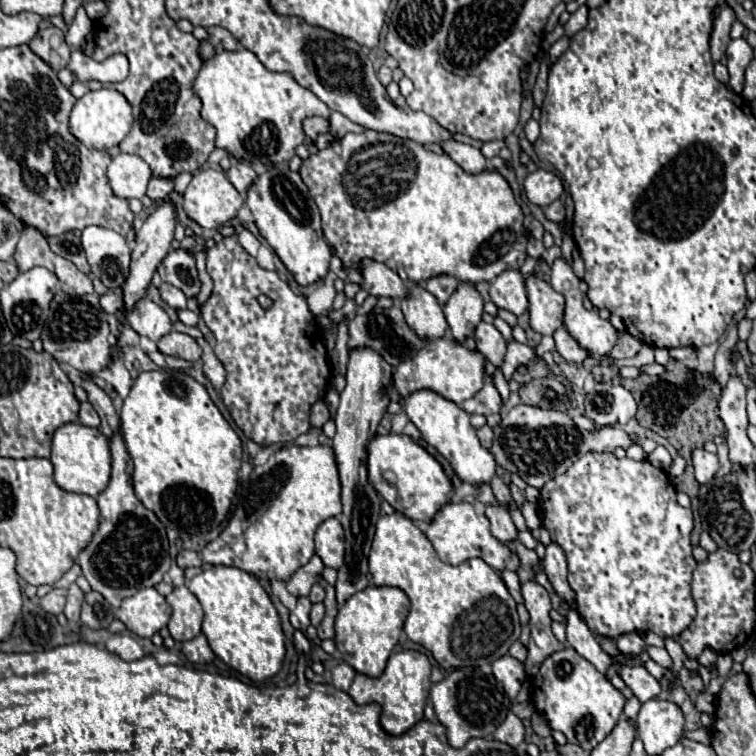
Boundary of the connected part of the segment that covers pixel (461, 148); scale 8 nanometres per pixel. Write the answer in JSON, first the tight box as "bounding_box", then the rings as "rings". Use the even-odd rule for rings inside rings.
{"bounding_box":[441,141,487,175],"rings":[[[443,141],[441,147],[445,149],[445,153],[465,171],[471,175],[483,173],[487,171],[487,159],[483,157],[483,153],[471,145],[463,145],[459,141]]]}

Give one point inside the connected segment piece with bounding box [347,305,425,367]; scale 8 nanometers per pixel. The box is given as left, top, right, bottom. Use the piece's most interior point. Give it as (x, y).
(385, 330)

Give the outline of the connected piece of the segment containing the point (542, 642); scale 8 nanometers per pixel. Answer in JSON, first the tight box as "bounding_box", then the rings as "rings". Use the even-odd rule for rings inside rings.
{"bounding_box":[521,581,563,675],"rings":[[[527,581],[521,585],[521,593],[525,599],[525,607],[529,611],[529,627],[531,627],[531,641],[527,645],[529,655],[525,661],[525,671],[529,675],[535,675],[541,661],[549,657],[549,653],[561,651],[563,643],[555,639],[551,633],[551,601],[549,593],[535,581]]]}

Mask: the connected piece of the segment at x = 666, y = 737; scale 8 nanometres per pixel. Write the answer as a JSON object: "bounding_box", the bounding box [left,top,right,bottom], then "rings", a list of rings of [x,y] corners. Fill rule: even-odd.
{"bounding_box":[635,699,683,755],"rings":[[[651,699],[643,703],[635,723],[649,755],[661,755],[683,737],[683,713],[671,701]]]}

